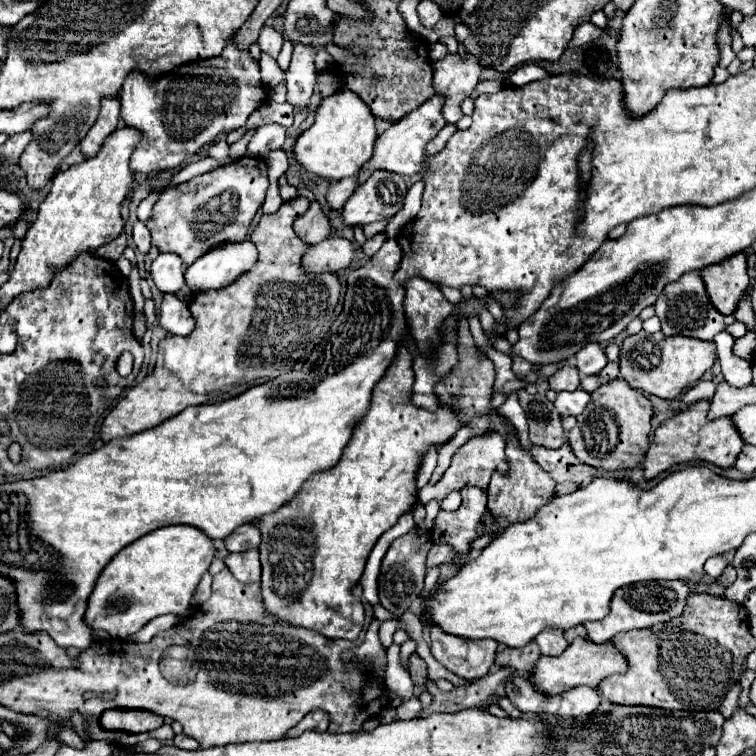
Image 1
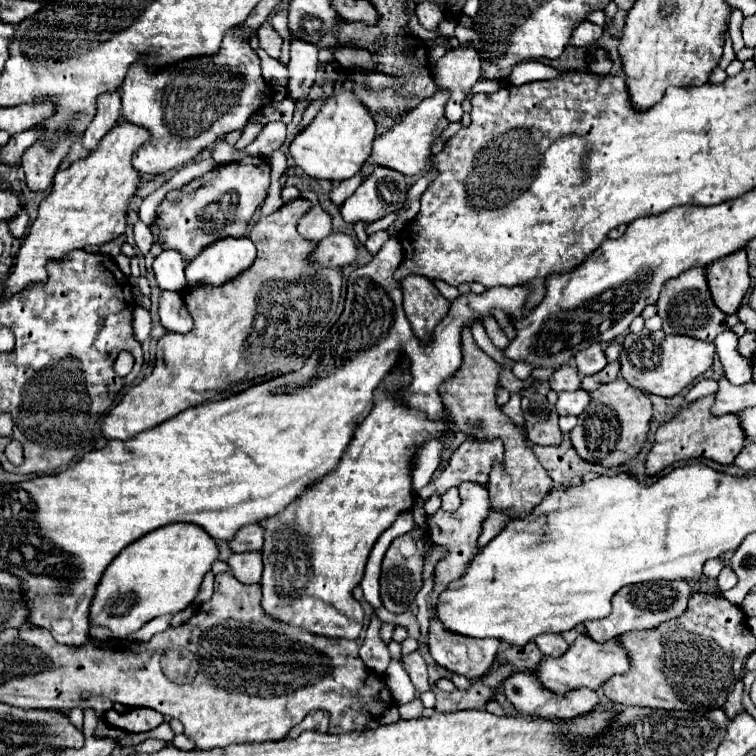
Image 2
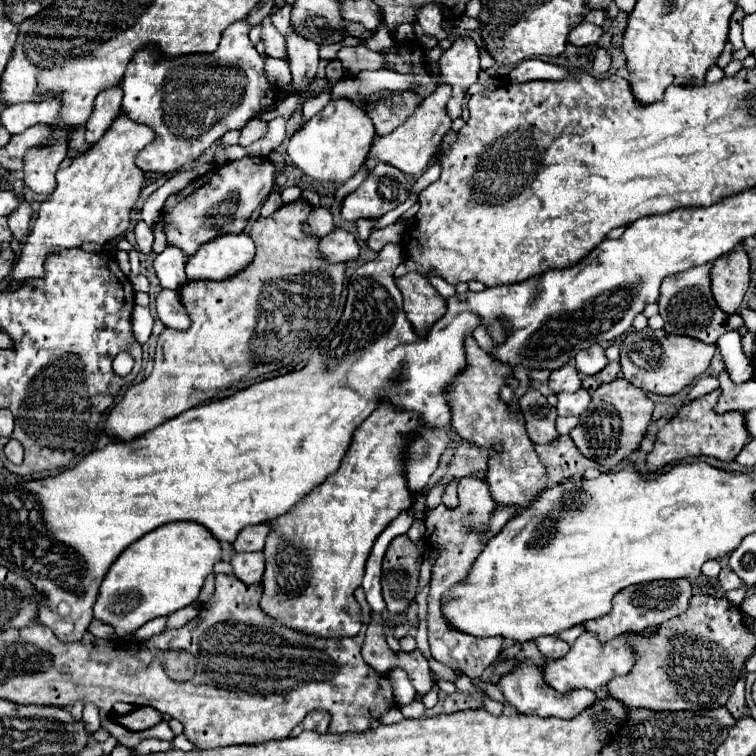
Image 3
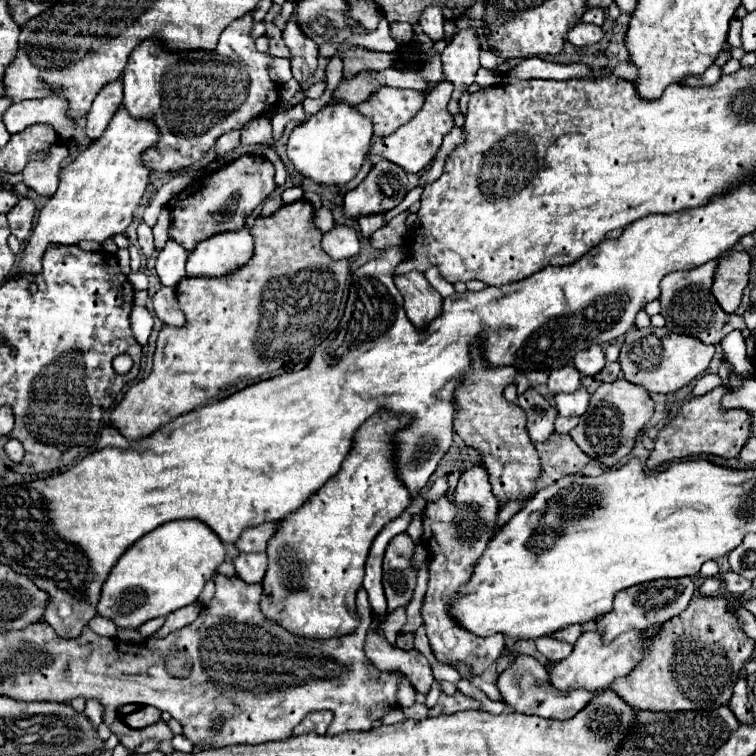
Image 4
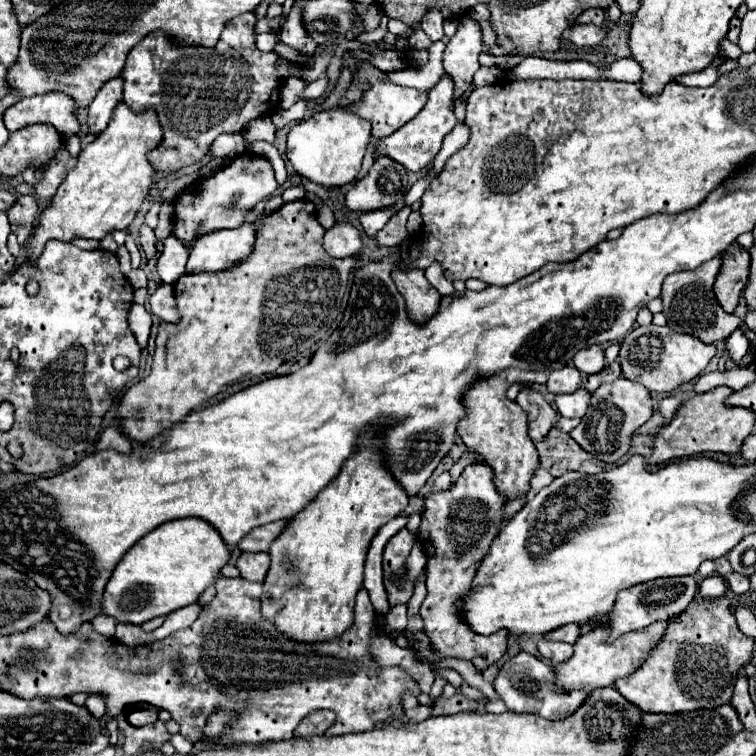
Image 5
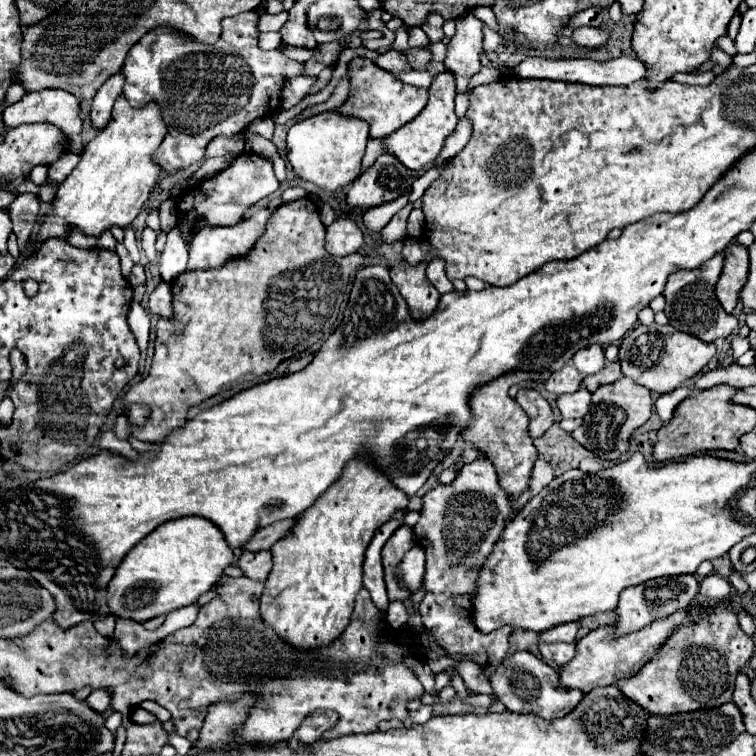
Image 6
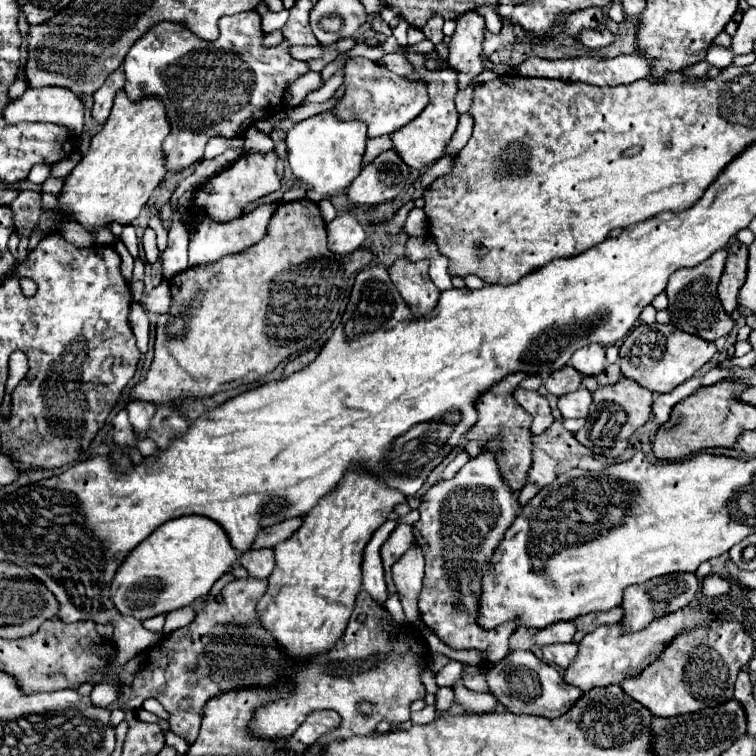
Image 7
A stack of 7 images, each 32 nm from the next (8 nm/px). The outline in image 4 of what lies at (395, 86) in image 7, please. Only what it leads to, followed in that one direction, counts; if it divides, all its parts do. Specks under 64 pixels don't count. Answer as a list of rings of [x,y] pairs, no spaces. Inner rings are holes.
[[[380,86],[364,102],[354,106],[362,116],[374,124],[374,136],[382,138],[396,132],[402,124],[416,116],[422,108],[426,94],[420,90]]]

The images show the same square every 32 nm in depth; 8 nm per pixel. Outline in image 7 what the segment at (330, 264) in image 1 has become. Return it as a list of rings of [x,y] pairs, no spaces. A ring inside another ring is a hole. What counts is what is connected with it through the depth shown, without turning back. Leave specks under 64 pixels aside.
[[[344,212],[328,222],[328,248],[332,248],[336,254],[354,252],[364,244],[364,238],[366,232],[362,224],[350,212]]]

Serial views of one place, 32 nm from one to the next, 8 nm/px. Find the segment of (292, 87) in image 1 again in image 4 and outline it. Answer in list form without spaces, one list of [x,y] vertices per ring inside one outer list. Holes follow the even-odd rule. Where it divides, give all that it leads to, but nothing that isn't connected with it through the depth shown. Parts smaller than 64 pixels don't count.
[[[292,12],[284,32],[282,32],[284,44],[292,52],[292,76],[304,86],[310,74],[316,70],[316,58],[318,58],[318,46],[314,40],[310,40],[298,26],[296,14]]]

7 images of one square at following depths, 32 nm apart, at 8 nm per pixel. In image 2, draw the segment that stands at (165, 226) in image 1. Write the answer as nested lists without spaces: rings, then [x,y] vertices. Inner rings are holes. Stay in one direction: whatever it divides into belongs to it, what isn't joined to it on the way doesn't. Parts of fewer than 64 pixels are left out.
[[[244,158],[230,162],[194,178],[180,190],[170,192],[158,208],[158,218],[150,226],[154,240],[162,238],[164,248],[180,250],[184,260],[192,260],[204,244],[212,244],[220,236],[246,234],[254,210],[264,202],[270,188],[270,164],[266,158]],[[228,200],[228,202],[226,202]],[[222,212],[226,214],[222,214]]]

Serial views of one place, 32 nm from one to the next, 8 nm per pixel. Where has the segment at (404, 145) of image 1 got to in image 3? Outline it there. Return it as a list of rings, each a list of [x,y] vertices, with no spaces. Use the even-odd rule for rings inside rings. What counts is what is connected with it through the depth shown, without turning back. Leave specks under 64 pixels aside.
[[[438,84],[436,90],[422,100],[420,110],[416,110],[400,128],[396,128],[388,136],[374,136],[368,158],[394,164],[396,168],[400,168],[406,174],[424,172],[430,166],[430,162],[434,160],[436,150],[442,144],[444,134],[450,132],[452,120],[450,120],[450,116],[446,112],[446,104],[450,100],[450,94],[452,94],[452,88],[448,84]]]

